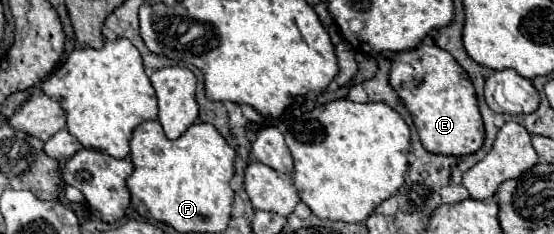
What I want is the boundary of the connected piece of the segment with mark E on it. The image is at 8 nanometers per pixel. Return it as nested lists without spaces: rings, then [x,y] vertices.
[[[420,45],[412,51],[396,53],[390,61],[390,87],[394,87],[412,115],[426,151],[456,157],[476,153],[484,143],[484,123],[474,85],[456,59],[436,45]]]

